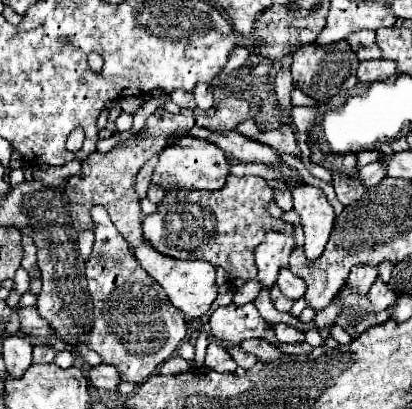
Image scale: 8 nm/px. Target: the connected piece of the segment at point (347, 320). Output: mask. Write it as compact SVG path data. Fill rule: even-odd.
M340 291L340 299L344 299L344 311L340 313L340 319L336 321L344 331L348 331L352 337L362 335L366 329L374 325L382 325L388 321L388 311L382 311L380 315L372 315L368 311L368 299L360 295L352 295L352 291Z

